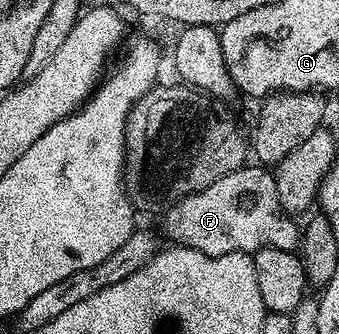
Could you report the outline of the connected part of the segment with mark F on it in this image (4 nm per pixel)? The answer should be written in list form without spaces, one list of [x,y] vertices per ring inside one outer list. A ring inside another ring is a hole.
[[[248,163],[217,179],[217,183],[181,198],[176,205],[168,205],[162,217],[162,236],[171,240],[168,242],[214,257],[230,253],[253,255],[258,249],[295,251],[301,245],[300,226],[295,226],[296,218],[285,212],[277,197],[274,172],[258,163]]]

